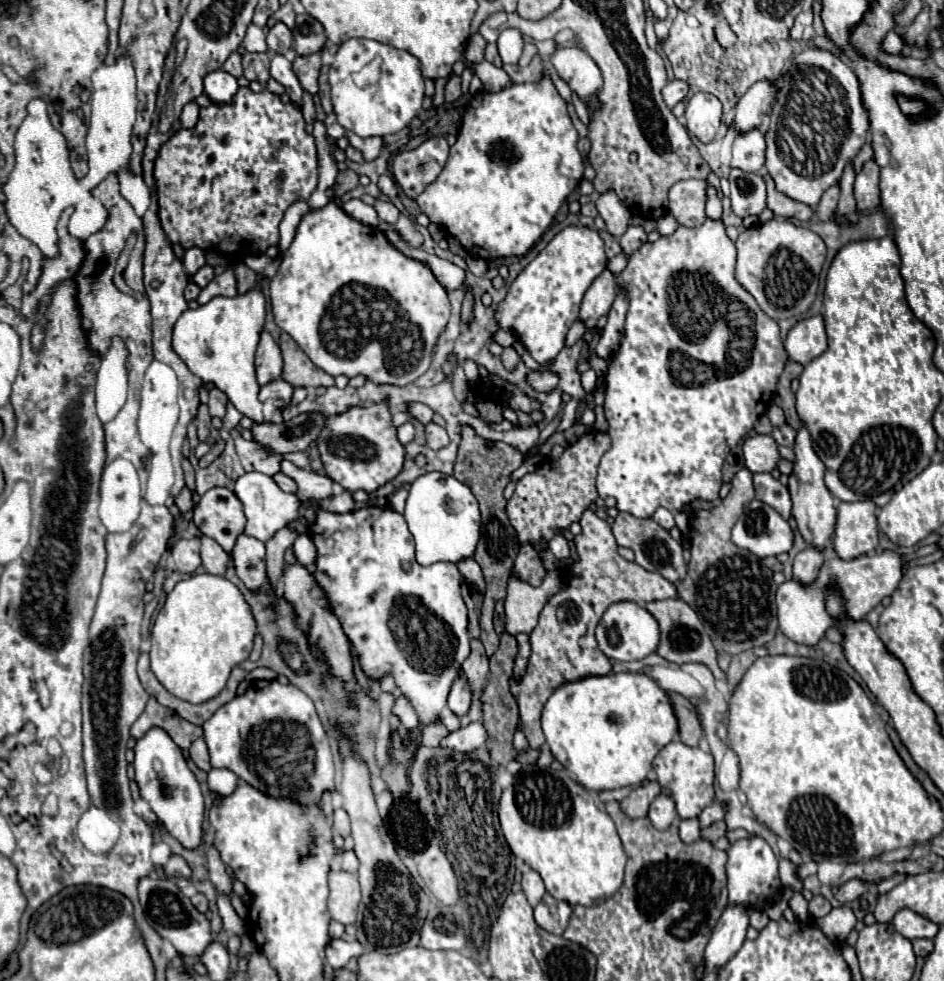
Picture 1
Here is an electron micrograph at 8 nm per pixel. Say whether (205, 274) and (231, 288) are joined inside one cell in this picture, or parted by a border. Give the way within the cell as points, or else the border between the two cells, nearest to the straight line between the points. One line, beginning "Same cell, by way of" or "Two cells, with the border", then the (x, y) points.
Two cells, with the border (201, 289), (204, 289), (214, 279), (214, 276)

